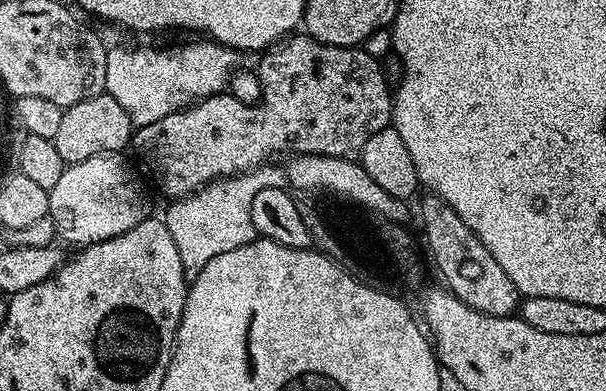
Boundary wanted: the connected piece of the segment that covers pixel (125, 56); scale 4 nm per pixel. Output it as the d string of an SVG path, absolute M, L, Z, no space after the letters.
M195 38L192 44L175 44L172 48L114 48L108 47L105 62L105 91L125 109L135 128L149 126L157 118L165 118L174 112L209 96L218 96L228 87L231 75L236 69L236 53L232 49L216 44L210 38Z

